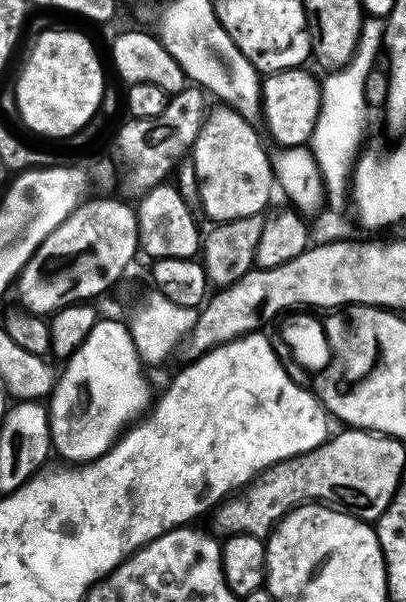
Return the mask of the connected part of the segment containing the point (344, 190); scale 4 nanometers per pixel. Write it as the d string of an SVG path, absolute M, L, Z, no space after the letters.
M367 17L362 34L359 36L354 59L342 71L327 75L321 87L322 106L318 125L310 141L310 151L323 175L327 211L334 216L342 215L347 206L348 209L350 206L355 167L361 155L359 152L366 128L366 106L368 107L366 84L368 77L377 67L377 58L381 57L384 36L385 19Z

